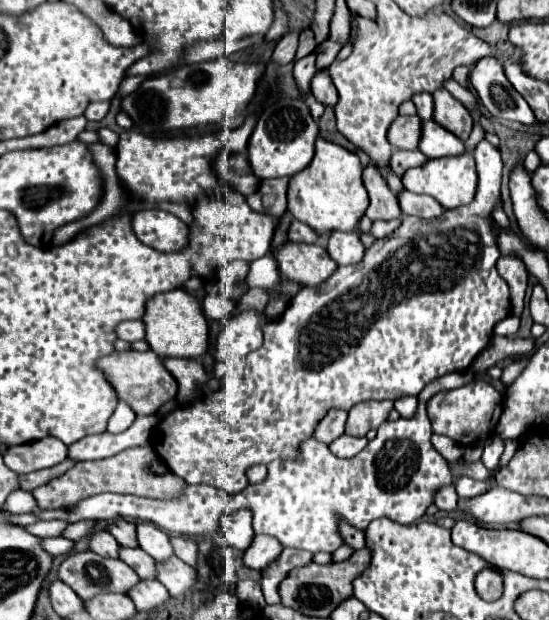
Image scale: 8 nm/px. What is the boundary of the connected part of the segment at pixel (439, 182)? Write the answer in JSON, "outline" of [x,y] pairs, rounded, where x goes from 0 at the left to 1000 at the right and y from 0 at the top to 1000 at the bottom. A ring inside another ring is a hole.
{"outline":[[[856,245],[842,252],[812,252],[812,255],[794,255],[780,258],[765,271],[750,271],[732,284],[732,297],[740,306],[754,313],[780,313],[794,319],[809,335],[834,335],[863,323],[867,303],[871,303],[871,281],[867,281],[867,261]]]}

